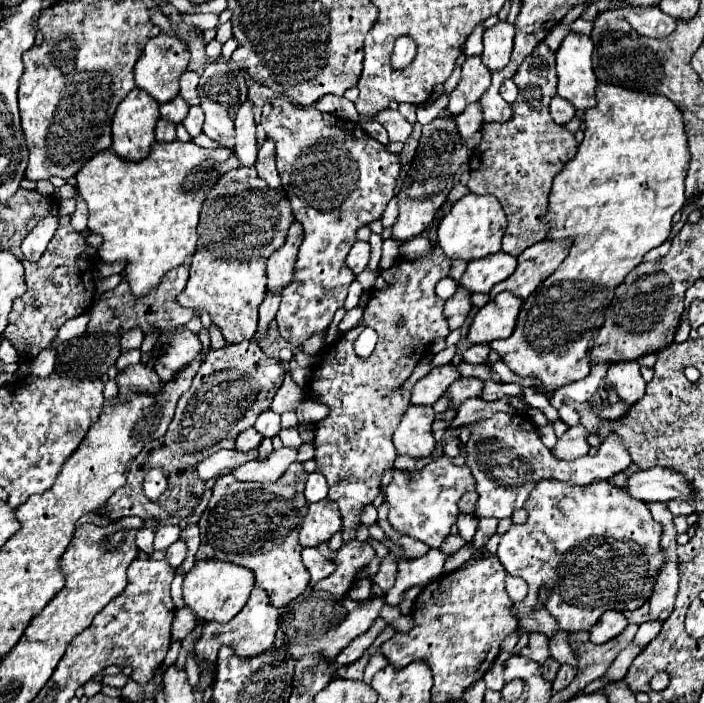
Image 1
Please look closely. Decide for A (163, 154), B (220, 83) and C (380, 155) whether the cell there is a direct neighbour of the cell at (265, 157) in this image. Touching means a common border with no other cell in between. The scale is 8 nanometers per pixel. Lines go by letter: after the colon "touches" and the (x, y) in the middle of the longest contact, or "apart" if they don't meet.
A: apart
B: apart
C: touches (275, 163)

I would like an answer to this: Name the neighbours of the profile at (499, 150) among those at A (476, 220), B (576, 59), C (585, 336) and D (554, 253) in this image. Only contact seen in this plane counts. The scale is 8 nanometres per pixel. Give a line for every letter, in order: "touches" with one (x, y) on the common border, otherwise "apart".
A: touches (501, 207)
B: touches (555, 73)
C: touches (550, 189)
D: touches (530, 245)

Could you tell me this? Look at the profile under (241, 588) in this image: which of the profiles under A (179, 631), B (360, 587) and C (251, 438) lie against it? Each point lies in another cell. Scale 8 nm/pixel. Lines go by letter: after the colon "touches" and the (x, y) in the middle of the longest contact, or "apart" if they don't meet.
A: touches (194, 613)
B: apart
C: apart

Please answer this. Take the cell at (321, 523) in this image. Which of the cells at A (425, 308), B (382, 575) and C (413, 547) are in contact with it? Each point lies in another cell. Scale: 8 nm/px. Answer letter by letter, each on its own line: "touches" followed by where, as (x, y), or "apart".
A: touches (338, 508)
B: apart
C: apart

